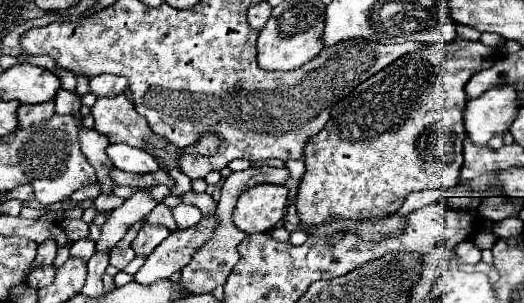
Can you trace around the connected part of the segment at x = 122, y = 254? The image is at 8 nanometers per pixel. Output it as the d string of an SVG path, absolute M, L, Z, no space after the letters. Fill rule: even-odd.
M135 223L111 251L111 265L119 271L123 271L129 265L129 261L133 261L133 257L135 257L135 251L131 249L131 243L137 235L137 227L139 227L139 223Z

